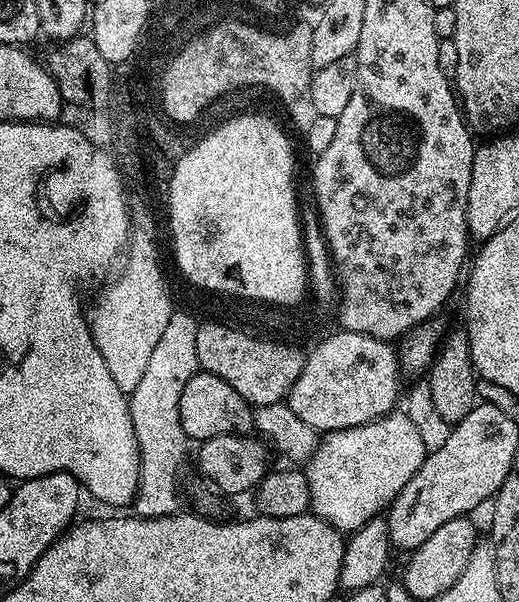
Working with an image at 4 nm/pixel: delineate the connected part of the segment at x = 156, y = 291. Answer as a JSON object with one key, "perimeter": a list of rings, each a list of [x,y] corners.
{"perimeter":[[[143,271],[121,278],[105,289],[93,311],[91,308],[90,326],[96,347],[102,353],[102,361],[106,361],[106,369],[110,369],[118,389],[131,393],[146,376],[146,365],[174,307],[168,304],[168,287],[164,279],[151,283]]]}

